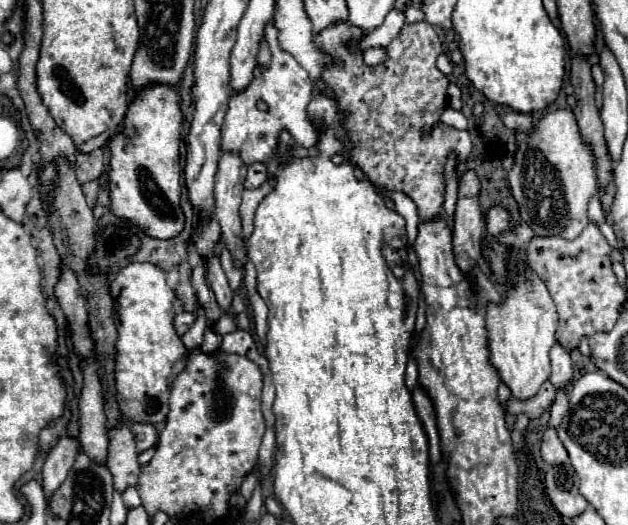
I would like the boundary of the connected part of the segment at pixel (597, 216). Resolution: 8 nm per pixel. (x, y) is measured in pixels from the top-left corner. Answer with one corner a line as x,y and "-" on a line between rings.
597,195
589,203
589,221
595,223
595,225
601,225
605,221
605,213
603,213
601,201
597,201

